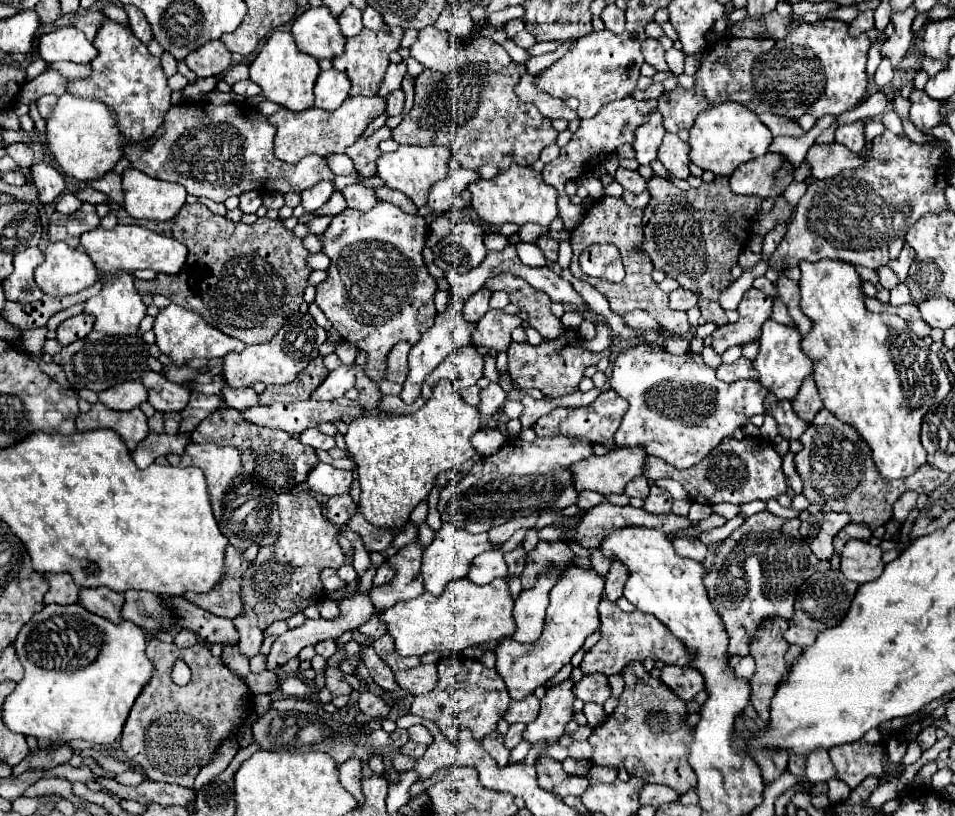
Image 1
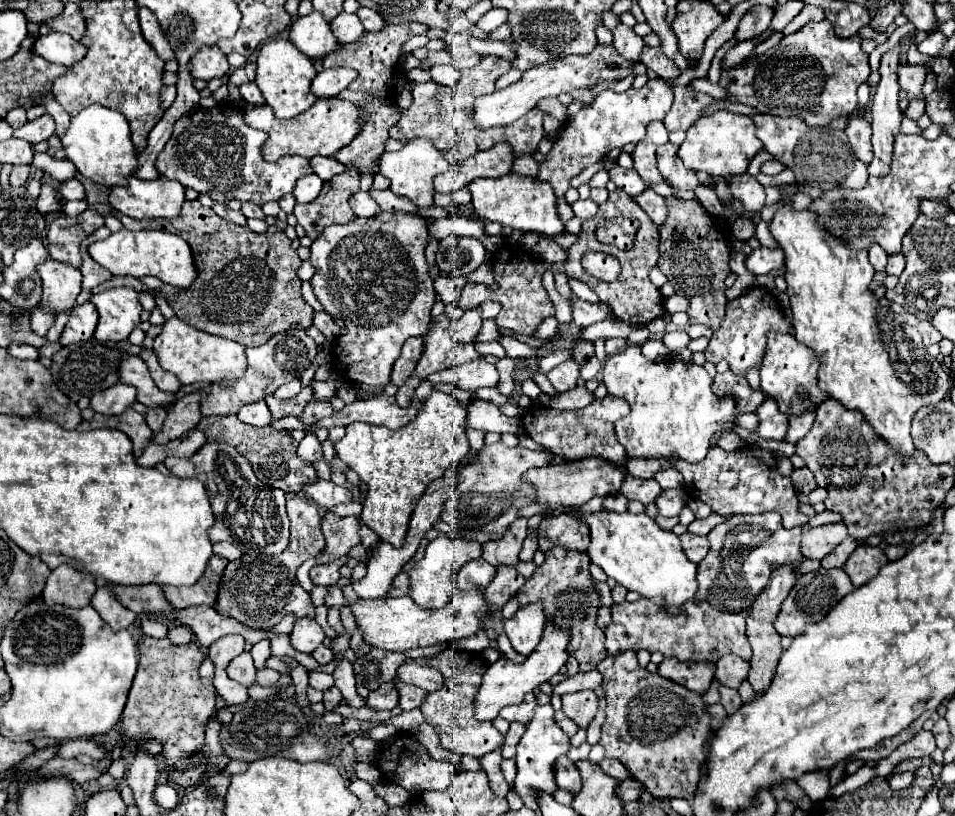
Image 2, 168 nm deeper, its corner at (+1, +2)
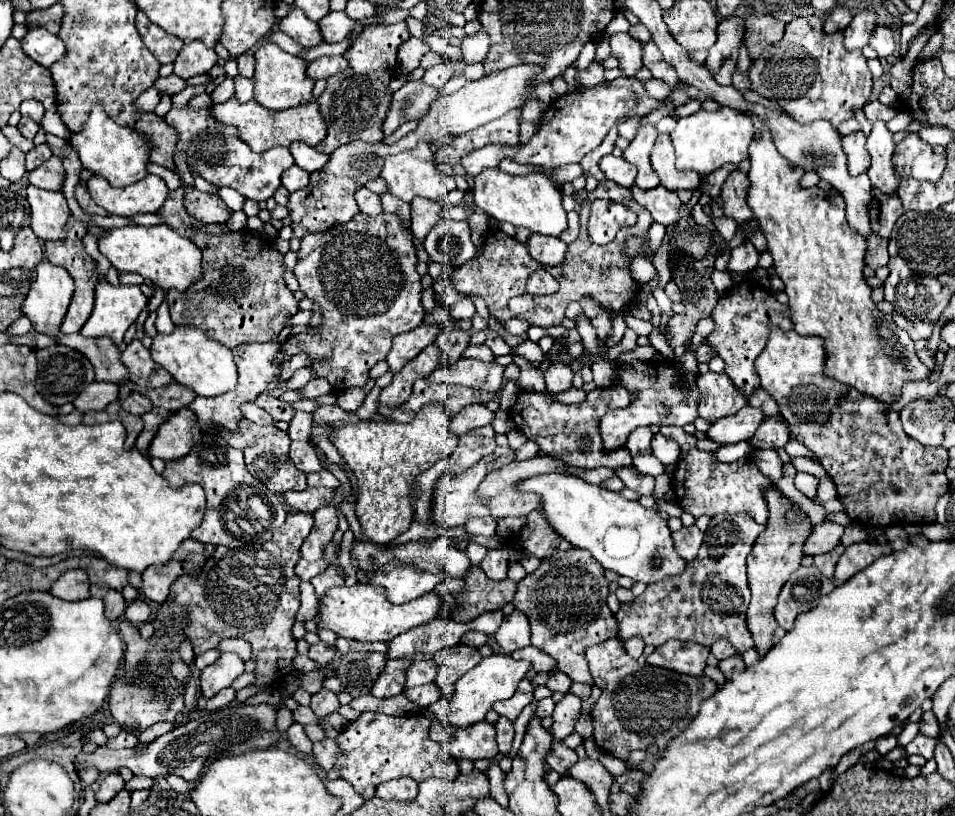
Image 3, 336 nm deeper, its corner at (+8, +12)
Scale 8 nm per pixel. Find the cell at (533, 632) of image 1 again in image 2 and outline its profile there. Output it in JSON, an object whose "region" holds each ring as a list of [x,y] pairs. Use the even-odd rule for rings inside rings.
{"region":[[[534,601],[530,605],[520,607],[516,611],[516,615],[504,623],[504,633],[512,641],[512,647],[520,655],[528,657],[540,643],[544,625],[546,625],[544,605]]]}

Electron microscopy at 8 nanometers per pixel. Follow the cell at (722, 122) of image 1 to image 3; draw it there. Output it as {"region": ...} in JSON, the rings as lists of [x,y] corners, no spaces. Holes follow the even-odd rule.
{"region":[[[731,107],[719,111],[697,111],[689,117],[681,117],[671,133],[671,141],[677,155],[677,169],[691,169],[699,175],[709,175],[711,171],[723,167],[725,163],[741,163],[747,159],[747,147],[755,135],[753,121]]]}

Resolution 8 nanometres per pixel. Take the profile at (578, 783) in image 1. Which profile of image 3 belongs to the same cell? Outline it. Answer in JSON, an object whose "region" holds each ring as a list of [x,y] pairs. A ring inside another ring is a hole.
{"region":[[[553,743],[551,745],[551,753],[545,757],[547,759],[547,765],[557,771],[559,775],[565,775],[567,769],[579,759],[575,749],[569,749],[565,743]]]}

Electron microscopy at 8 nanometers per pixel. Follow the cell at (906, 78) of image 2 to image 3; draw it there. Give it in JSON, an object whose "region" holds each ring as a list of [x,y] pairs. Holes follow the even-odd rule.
{"region":[[[875,25],[869,47],[873,47],[877,51],[877,55],[885,57],[895,53],[895,39],[893,39],[893,31],[887,25]]]}

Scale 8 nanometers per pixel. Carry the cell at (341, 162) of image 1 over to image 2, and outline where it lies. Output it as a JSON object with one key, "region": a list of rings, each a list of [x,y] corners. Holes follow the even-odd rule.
{"region":[[[316,155],[316,157],[310,159],[310,163],[312,163],[314,173],[316,173],[322,181],[330,181],[334,175],[346,171],[346,167],[344,167],[340,161],[336,161],[334,157],[318,157],[318,155]]]}

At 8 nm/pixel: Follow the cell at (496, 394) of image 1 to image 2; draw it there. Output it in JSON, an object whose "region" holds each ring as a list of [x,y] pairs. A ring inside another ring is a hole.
{"region":[[[474,399],[468,405],[468,427],[480,429],[484,433],[520,433],[522,423],[515,417],[507,417],[492,401]]]}

